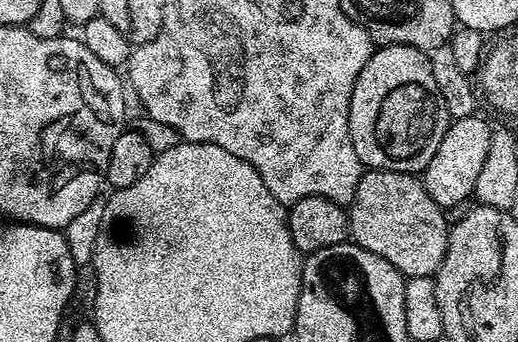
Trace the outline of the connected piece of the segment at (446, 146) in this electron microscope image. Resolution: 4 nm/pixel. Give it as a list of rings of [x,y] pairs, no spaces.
[[[482,115],[457,119],[448,124],[441,143],[437,143],[437,151],[433,151],[433,159],[429,159],[429,163],[423,168],[421,174],[425,191],[429,191],[429,199],[433,199],[433,203],[437,203],[445,211],[451,211],[454,205],[461,204],[466,197],[470,198],[474,194],[477,175],[481,171],[481,166],[485,164],[485,155],[489,155],[492,132],[492,126],[487,126],[487,121]]]

